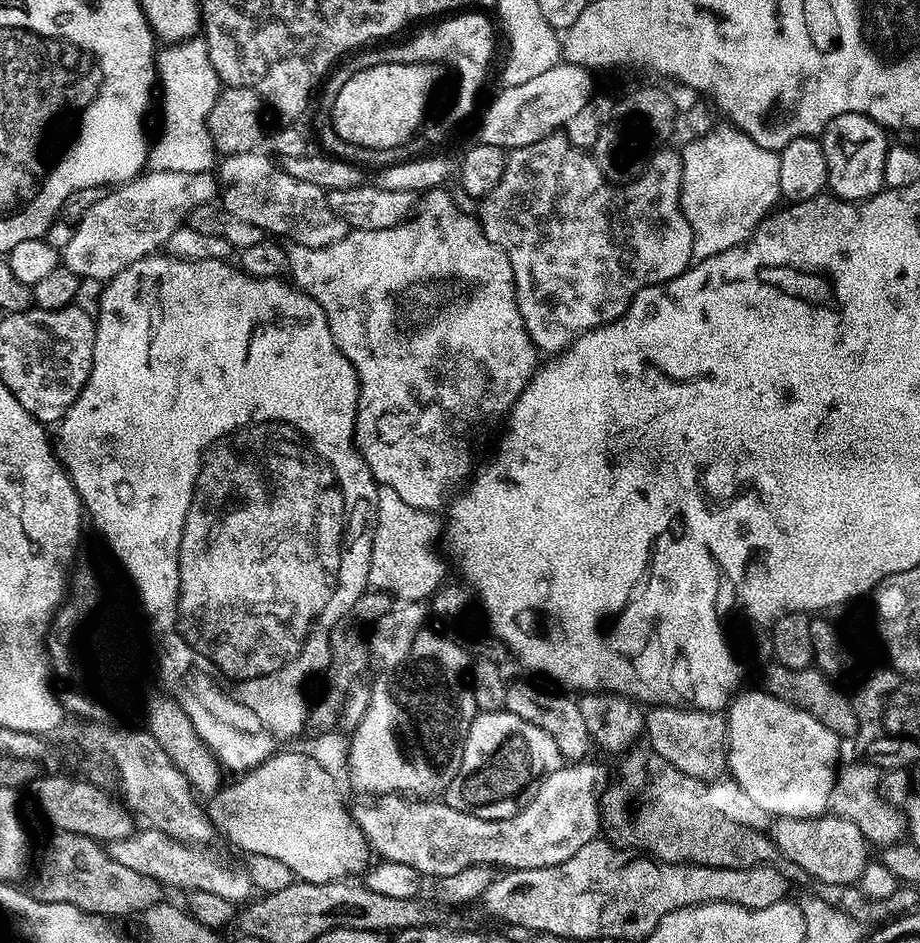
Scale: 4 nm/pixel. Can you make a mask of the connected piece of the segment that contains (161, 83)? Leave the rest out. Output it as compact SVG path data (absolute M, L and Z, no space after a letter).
M181 42L164 46L156 54L158 100L160 96L160 133L146 152L147 167L154 171L198 174L212 172L218 153L208 132L208 115L219 98L222 85L208 54L200 42Z

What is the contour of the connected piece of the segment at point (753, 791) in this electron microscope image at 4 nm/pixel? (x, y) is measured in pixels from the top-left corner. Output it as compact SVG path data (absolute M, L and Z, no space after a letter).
M759 690L760 692L741 691L729 703L726 709L726 721L728 727L728 756L727 771L730 773L731 779L738 782L738 786L742 786L742 790L746 790L752 795L754 802L758 802L758 806L762 806L762 810L768 812L772 818L794 818L795 820L813 820L816 816L825 815L829 811L832 802L832 788L836 784L836 776L838 771L838 761L840 756L841 741L826 726L822 726L822 722L818 722L810 714L806 714L806 710L802 710L798 706L794 706L785 700L779 700L777 696L771 696L767 690Z

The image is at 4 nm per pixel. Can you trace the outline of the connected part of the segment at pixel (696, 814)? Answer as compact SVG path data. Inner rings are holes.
M652 764L652 784L648 784L648 796L644 796L644 808L640 808L640 812L636 812L632 820L624 816L624 820L616 820L616 824L608 824L602 830L603 835L608 843L617 849L637 848L635 850L637 853L647 854L657 860L675 864L697 864L711 868L753 868L755 864L778 865L780 873L793 885L809 883L808 872L802 870L802 866L782 859L780 849L763 831L738 826L738 822L730 822L730 818L726 818L726 814L722 814L722 810L714 806L708 789L707 783L682 773L674 766L660 768L660 764Z

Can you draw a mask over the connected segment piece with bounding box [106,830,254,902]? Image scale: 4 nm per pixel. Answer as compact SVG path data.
M140 830L125 840L109 843L106 848L108 856L112 860L122 862L124 866L130 866L132 870L138 870L138 874L154 878L161 886L173 884L176 888L184 888L183 890L206 890L233 902L244 899L247 901L247 896L254 892L252 873L245 867L227 868L218 857L204 852L208 850L203 847L183 844L165 832L147 831Z

